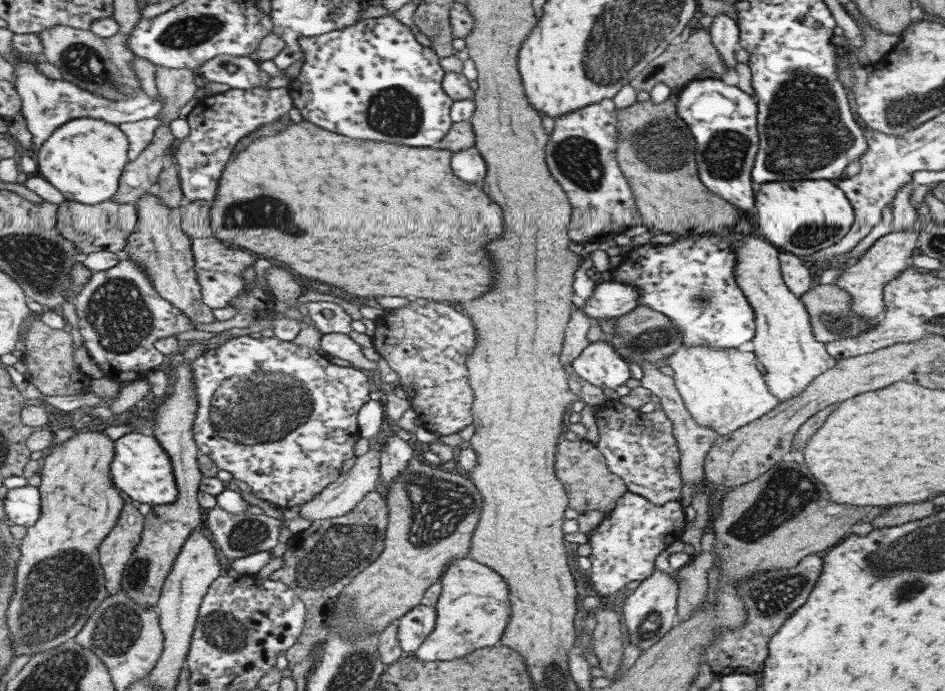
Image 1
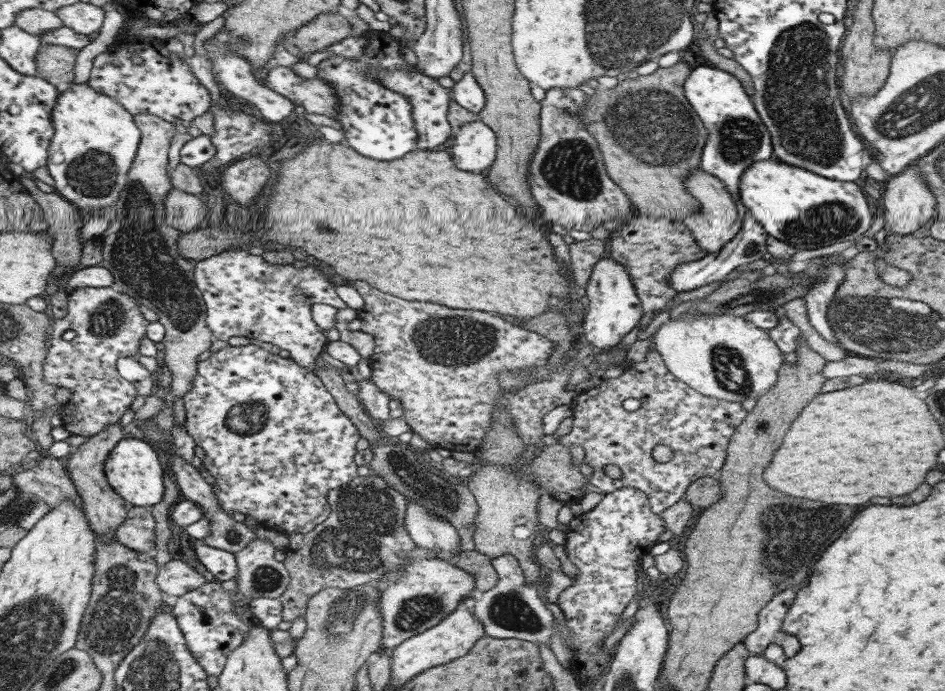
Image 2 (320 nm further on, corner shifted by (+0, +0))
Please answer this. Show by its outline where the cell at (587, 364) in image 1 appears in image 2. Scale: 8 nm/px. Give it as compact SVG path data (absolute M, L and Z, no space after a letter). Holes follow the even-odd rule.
M598 258L593 264L582 293L587 297L586 314L582 319L582 332L589 345L599 349L611 349L638 324L642 315L639 297L625 267L615 259Z

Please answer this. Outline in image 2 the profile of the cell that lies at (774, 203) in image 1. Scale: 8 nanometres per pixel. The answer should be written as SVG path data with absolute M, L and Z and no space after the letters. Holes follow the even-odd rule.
M772 157L751 163L739 180L739 199L747 214L767 235L795 250L813 250L855 240L871 226L866 197L853 182L828 179Z

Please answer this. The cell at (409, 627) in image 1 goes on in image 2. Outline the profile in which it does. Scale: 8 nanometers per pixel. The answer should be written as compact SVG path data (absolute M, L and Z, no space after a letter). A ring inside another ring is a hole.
M416 558L394 575L372 582L381 592L379 609L382 610L381 647L390 651L404 640L439 624L440 620L457 609L463 596L468 596L475 585L473 576L465 570L447 564L445 559Z

